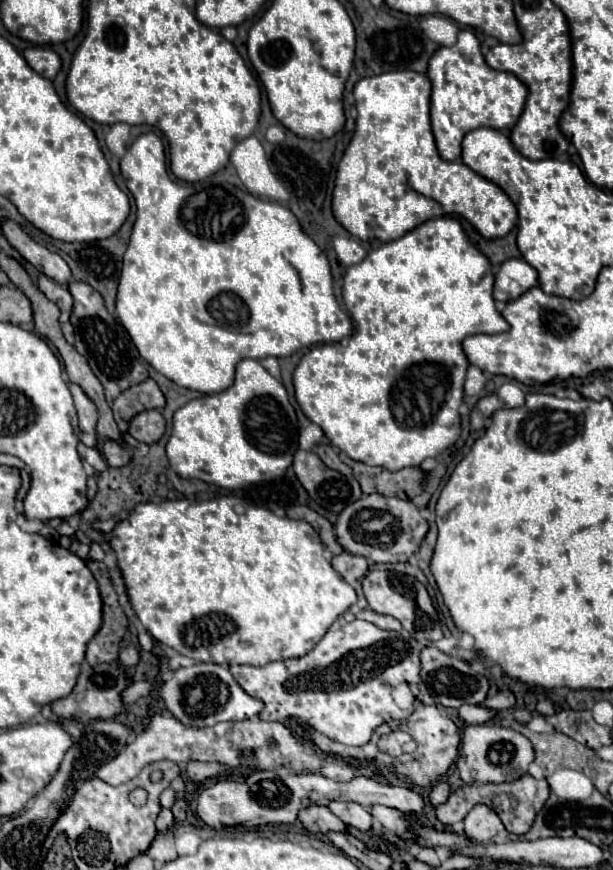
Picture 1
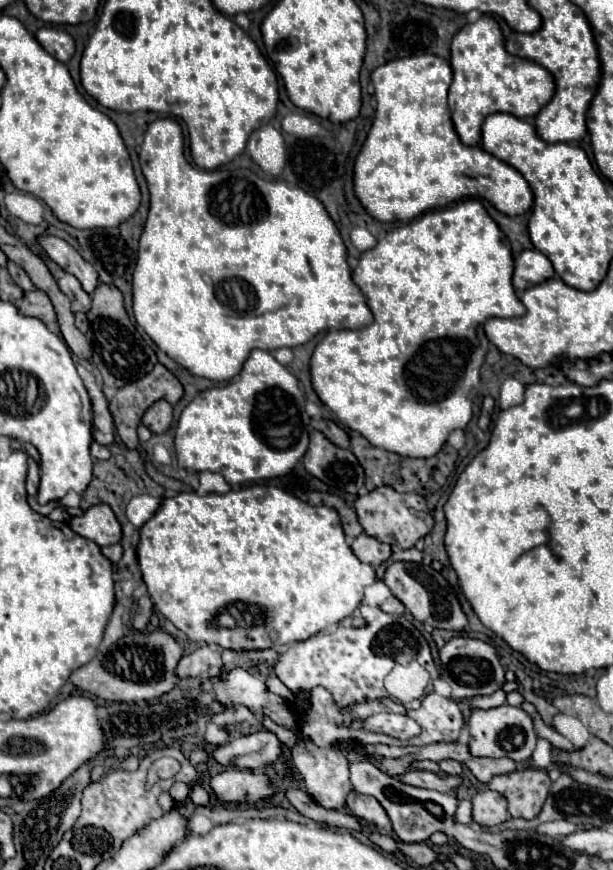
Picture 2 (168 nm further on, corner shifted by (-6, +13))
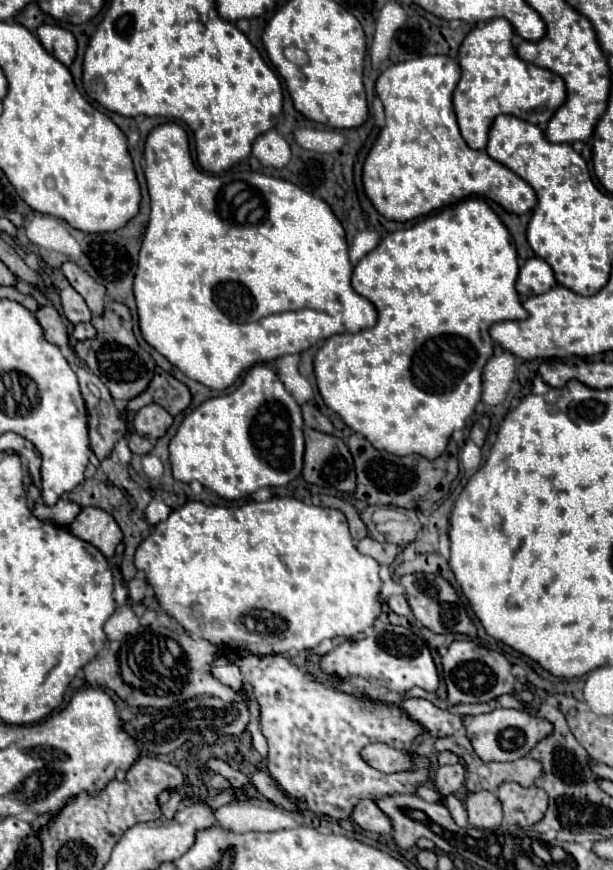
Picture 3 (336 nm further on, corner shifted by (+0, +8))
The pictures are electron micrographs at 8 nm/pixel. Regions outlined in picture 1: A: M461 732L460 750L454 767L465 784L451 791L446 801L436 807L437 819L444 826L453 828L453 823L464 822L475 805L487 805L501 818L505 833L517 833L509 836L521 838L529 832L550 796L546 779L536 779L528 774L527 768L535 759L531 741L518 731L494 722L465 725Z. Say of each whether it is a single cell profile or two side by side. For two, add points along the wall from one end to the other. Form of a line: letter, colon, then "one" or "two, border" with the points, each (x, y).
A: two, border (527, 774), (525, 773), (511, 781), (465, 784)

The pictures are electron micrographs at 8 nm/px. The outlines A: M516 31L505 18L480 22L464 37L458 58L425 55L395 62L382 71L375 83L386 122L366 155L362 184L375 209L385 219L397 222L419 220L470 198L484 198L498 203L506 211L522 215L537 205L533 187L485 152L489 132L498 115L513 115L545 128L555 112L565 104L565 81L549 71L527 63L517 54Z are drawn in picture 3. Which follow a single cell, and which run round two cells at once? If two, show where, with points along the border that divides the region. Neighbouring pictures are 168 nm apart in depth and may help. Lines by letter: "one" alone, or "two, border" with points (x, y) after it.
A: two, border (458, 58), (460, 78), (452, 94), (453, 110), (462, 138), (472, 148), (483, 150)

